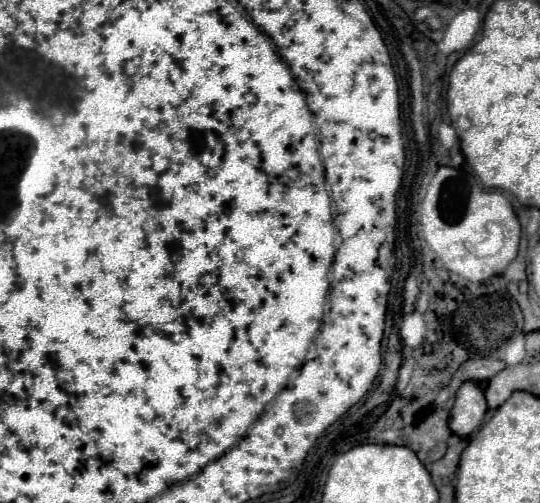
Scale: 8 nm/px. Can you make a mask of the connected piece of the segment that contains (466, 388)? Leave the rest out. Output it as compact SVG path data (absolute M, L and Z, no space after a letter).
M467 380L457 390L449 426L457 436L469 436L481 426L485 412L487 412L487 400L483 390L477 386L477 382Z

